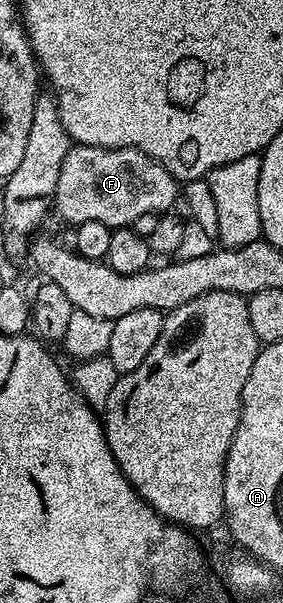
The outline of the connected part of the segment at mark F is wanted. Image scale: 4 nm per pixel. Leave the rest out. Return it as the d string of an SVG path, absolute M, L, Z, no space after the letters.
M71 146L68 157L64 157L64 165L60 165L60 181L56 181L56 193L52 204L53 210L69 225L77 225L84 221L100 221L100 225L110 228L129 227L138 217L144 214L161 215L169 212L180 199L178 194L179 180L164 169L152 157L140 153L131 147L84 147Z

